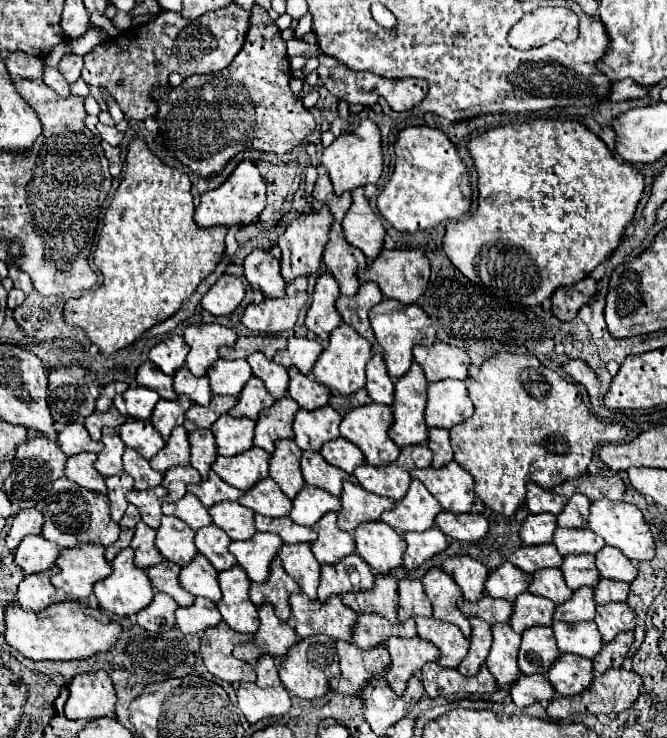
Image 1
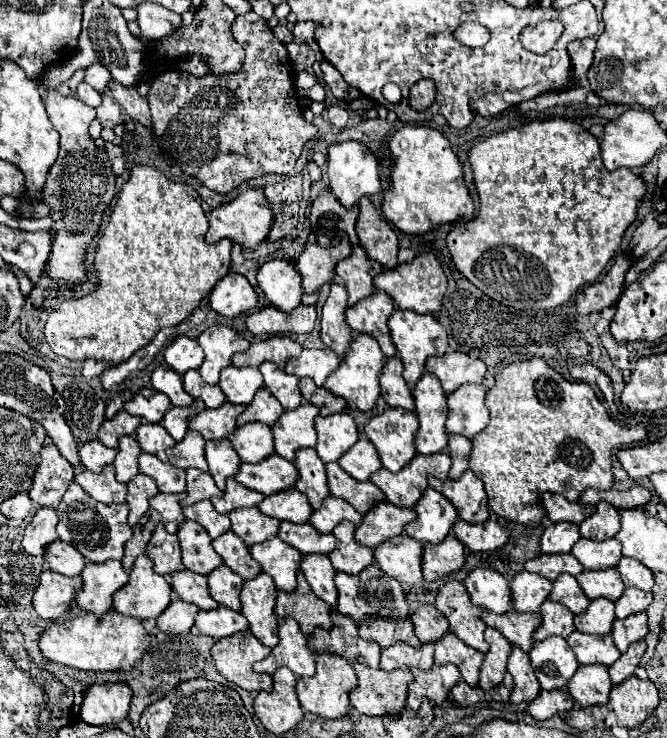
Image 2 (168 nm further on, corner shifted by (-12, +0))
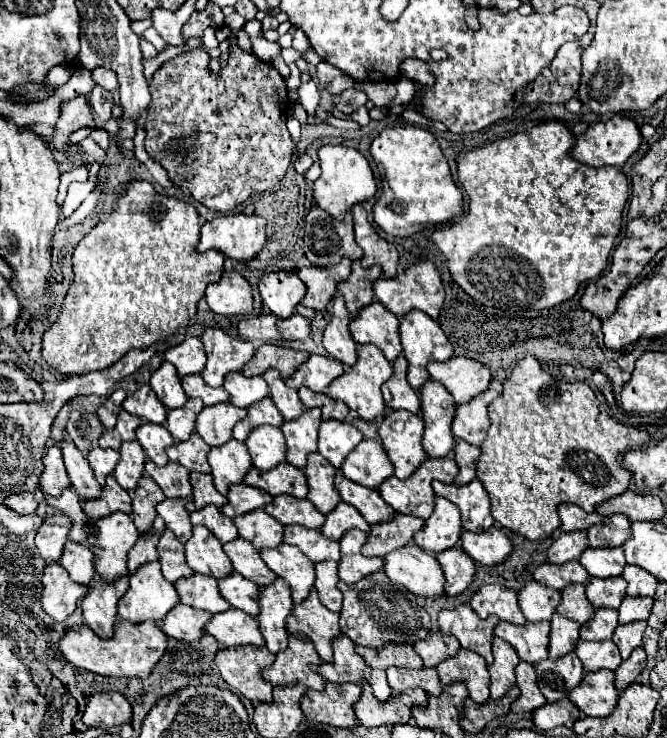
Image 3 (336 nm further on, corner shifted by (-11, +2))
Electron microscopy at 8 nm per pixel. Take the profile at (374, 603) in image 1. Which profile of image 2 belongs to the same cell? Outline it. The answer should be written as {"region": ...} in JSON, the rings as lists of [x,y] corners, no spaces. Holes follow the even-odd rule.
{"region":[[[364,619],[358,625],[358,633],[366,641],[374,641],[380,645],[380,649],[386,649],[396,643],[408,643],[412,647],[420,645],[420,641],[414,635],[414,627],[410,619],[394,621],[394,619]]]}

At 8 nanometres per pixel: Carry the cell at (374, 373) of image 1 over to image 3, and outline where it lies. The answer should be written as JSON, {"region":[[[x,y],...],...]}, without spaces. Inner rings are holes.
{"region":[[[399,355],[393,363],[393,375],[383,383],[383,399],[391,409],[407,409],[411,413],[419,411],[419,395],[405,379],[407,359]]]}

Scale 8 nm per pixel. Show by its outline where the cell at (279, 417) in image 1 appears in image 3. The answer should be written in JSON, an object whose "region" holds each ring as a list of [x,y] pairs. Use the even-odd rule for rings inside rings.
{"region":[[[305,409],[297,419],[285,421],[281,431],[287,441],[287,463],[303,469],[307,465],[307,453],[317,451],[317,431],[321,423],[319,409]]]}

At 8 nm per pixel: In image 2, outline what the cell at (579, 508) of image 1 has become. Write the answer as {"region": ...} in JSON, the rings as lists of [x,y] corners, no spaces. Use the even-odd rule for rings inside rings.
{"region":[[[600,501],[596,505],[596,513],[586,517],[586,521],[580,525],[580,535],[584,539],[594,541],[606,541],[612,539],[620,531],[620,511],[606,501]]]}

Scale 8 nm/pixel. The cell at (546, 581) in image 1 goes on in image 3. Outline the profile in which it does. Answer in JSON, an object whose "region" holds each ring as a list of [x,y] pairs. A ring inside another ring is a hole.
{"region":[[[569,583],[561,591],[561,603],[557,607],[557,613],[577,621],[577,623],[587,623],[593,615],[593,605],[589,603],[585,595],[585,585],[581,583]]]}

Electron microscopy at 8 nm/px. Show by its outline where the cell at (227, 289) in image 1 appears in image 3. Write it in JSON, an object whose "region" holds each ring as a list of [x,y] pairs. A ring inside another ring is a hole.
{"region":[[[225,271],[219,283],[211,283],[205,299],[211,311],[219,315],[247,315],[253,311],[251,285],[237,271]]]}

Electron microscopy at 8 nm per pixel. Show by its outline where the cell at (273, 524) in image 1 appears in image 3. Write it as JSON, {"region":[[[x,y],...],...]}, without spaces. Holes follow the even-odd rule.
{"region":[[[287,525],[285,535],[283,535],[283,543],[299,547],[313,563],[327,561],[327,559],[339,561],[339,557],[341,557],[339,543],[327,539],[319,529],[307,529],[301,525]]]}

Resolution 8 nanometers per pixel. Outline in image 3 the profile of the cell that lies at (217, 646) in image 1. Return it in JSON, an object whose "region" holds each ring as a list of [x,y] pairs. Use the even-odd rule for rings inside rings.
{"region":[[[241,645],[241,647],[227,647],[219,649],[215,655],[215,665],[221,671],[221,677],[225,683],[251,699],[257,701],[271,701],[271,689],[273,685],[261,677],[261,669],[269,667],[275,661],[275,655],[267,651],[267,647],[253,647],[253,645]]]}

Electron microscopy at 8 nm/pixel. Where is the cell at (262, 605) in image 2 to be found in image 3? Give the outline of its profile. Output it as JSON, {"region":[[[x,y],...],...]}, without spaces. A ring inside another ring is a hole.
{"region":[[[275,579],[275,583],[267,587],[259,587],[259,631],[265,639],[265,647],[271,653],[283,651],[287,647],[287,629],[285,619],[293,607],[291,591],[283,579]]]}

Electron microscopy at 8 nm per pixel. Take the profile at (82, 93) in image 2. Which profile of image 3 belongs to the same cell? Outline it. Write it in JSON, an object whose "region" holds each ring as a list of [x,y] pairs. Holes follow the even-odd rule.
{"region":[[[93,87],[93,91],[89,93],[89,103],[101,121],[111,119],[111,109],[115,103],[113,103],[113,95],[109,91],[103,91],[101,87]]]}

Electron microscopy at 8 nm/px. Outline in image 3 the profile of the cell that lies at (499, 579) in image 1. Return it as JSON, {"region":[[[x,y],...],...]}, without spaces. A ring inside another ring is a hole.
{"region":[[[529,581],[519,591],[519,607],[527,621],[551,619],[555,607],[559,605],[559,591],[537,581]]]}

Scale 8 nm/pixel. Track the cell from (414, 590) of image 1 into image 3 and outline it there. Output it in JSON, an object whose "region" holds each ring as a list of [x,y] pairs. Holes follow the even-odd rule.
{"region":[[[435,631],[435,633],[429,633],[429,637],[425,641],[417,641],[413,645],[413,649],[421,655],[425,667],[435,667],[443,659],[457,653],[459,641],[453,635],[443,635],[439,631]]]}

